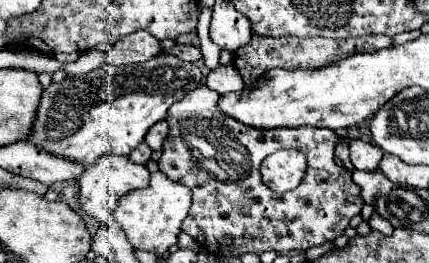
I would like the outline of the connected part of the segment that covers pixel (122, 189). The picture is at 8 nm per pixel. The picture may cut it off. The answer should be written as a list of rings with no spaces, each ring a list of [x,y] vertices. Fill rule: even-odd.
[[[104,154],[98,158],[96,164],[88,166],[84,170],[84,174],[78,178],[80,184],[80,204],[82,210],[86,214],[90,214],[92,218],[96,218],[100,224],[104,224],[104,218],[112,218],[114,216],[114,208],[118,206],[120,196],[132,192],[132,190],[140,190],[144,186],[148,186],[150,182],[150,172],[146,166],[142,164],[134,164],[128,156],[116,156],[116,154]]]

